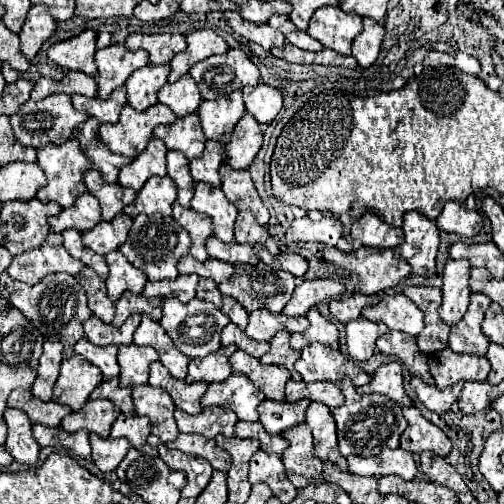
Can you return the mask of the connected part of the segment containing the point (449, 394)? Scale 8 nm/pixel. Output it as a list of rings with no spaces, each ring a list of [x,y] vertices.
[[[412,378],[412,388],[416,390],[416,394],[422,400],[422,404],[430,412],[436,412],[436,414],[442,414],[442,412],[450,410],[450,406],[456,402],[456,398],[458,398],[458,394],[462,390],[460,384],[454,384],[454,386],[448,386],[448,388],[440,390],[436,386],[424,384],[420,378]]]

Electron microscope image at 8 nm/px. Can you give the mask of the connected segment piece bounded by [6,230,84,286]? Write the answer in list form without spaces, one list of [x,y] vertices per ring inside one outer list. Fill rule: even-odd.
[[[50,230],[46,242],[40,248],[34,248],[30,252],[22,252],[20,256],[14,256],[14,260],[6,272],[14,280],[34,286],[46,274],[68,272],[68,274],[76,276],[82,268],[84,268],[84,264],[66,252],[66,248],[62,244],[62,236],[56,234],[54,230]]]

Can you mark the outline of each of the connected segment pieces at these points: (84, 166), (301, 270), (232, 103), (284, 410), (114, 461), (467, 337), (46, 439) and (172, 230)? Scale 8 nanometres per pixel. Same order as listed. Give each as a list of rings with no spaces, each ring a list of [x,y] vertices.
[[[70,138],[60,146],[48,144],[44,148],[38,148],[38,166],[44,170],[44,174],[48,178],[48,184],[38,190],[38,196],[36,196],[38,200],[58,202],[62,208],[70,208],[86,192],[84,172],[92,168],[92,160],[86,154],[82,154],[82,148],[76,138]]]
[[[278,254],[270,267],[274,270],[290,272],[296,278],[302,278],[308,270],[308,262],[300,254]]]
[[[240,90],[220,100],[204,100],[202,106],[198,108],[204,136],[214,138],[222,144],[230,142],[230,134],[238,124],[238,120],[244,116],[244,112],[246,112],[246,106]]]
[[[264,400],[258,406],[260,422],[270,434],[282,434],[286,428],[292,428],[296,424],[302,424],[306,418],[310,400],[300,402],[276,402],[276,400]]]
[[[90,434],[90,444],[94,464],[100,468],[100,472],[116,470],[130,448],[130,442],[126,438],[112,440],[112,438],[100,438],[98,434]]]
[[[472,294],[470,306],[466,316],[450,328],[450,338],[448,346],[458,352],[458,354],[474,354],[474,356],[484,356],[488,350],[488,336],[482,332],[480,324],[484,320],[484,314],[490,306],[490,298],[484,294]]]
[[[34,424],[32,430],[40,446],[60,446],[60,428],[48,428],[42,424]]]
[[[140,214],[134,218],[126,244],[122,244],[118,250],[128,258],[132,266],[140,268],[148,276],[148,280],[174,280],[178,276],[178,260],[190,252],[190,238],[188,232],[178,226],[172,216]]]

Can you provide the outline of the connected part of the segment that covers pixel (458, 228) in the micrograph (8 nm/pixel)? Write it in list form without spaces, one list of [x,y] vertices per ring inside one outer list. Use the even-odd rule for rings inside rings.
[[[468,196],[464,202],[446,202],[442,214],[436,218],[436,224],[444,232],[454,232],[460,236],[476,236],[482,230],[482,216],[476,210],[474,196]]]

